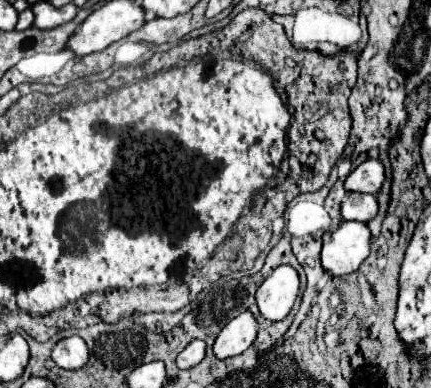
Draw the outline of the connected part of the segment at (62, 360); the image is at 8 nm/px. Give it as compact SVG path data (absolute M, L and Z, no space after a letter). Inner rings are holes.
M80 336L60 340L52 350L52 360L64 370L78 370L88 362L88 348Z

